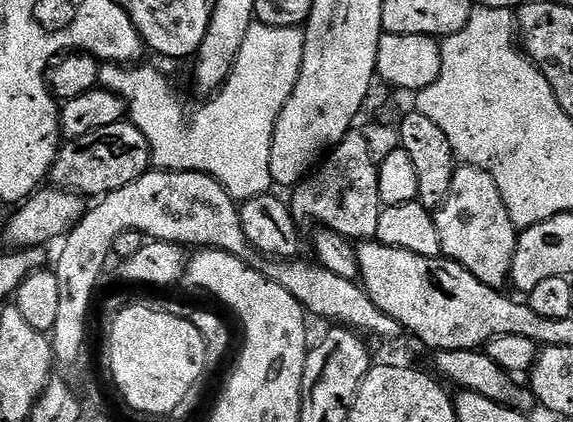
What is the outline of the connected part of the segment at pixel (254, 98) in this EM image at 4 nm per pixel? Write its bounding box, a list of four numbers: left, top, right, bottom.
[99,21,305,201]

